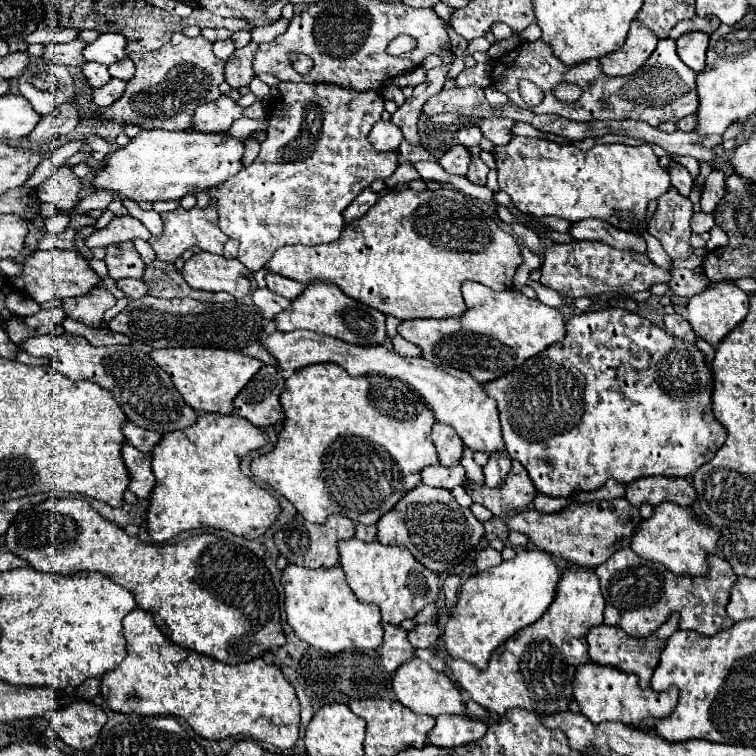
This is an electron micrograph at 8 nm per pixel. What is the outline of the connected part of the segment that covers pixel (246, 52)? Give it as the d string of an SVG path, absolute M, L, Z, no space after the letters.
M252 40L244 48L234 50L234 54L228 58L228 62L226 62L226 82L234 90L248 86L252 82L252 78L254 78L252 60L254 60L256 52L258 52L258 44Z

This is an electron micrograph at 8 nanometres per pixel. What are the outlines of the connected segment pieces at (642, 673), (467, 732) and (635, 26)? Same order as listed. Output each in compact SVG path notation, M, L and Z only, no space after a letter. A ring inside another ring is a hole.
M674 612L656 632L646 638L630 638L620 626L594 626L588 630L588 654L590 660L600 666L614 666L622 672L632 672L640 678L640 686L648 688L652 672L660 660L664 642L678 630L678 614Z
M438 716L436 726L430 730L428 740L434 746L442 748L454 748L462 744L476 742L484 736L486 732L486 722L480 718L470 718L470 716Z
M634 20L628 30L628 38L626 38L624 46L620 50L600 58L602 72L606 76L626 76L626 74L636 72L654 52L656 42L658 42L658 38L644 24Z

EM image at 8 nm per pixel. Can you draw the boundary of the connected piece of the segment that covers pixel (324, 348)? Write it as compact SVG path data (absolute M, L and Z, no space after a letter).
M294 330L294 332L274 332L266 336L262 348L272 354L282 370L300 370L310 364L318 362L334 362L350 372L350 376L364 376L364 374L380 374L402 380L408 388L416 390L426 406L434 412L438 422L450 424L456 434L462 438L466 446L472 450L484 450L488 454L496 450L504 450L504 440L500 432L500 418L498 408L492 398L484 392L482 384L474 380L468 372L452 368L452 366L438 366L428 362L426 358L404 358L386 346L354 346L332 336L308 332L308 330Z

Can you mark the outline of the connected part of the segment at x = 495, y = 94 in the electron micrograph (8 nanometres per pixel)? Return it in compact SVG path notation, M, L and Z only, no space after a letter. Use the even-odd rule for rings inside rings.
M486 86L486 88L484 88L484 94L486 94L486 98L488 98L488 102L490 102L492 106L500 106L500 104L508 104L508 102L510 102L510 98L508 98L506 94L494 90L492 86Z

